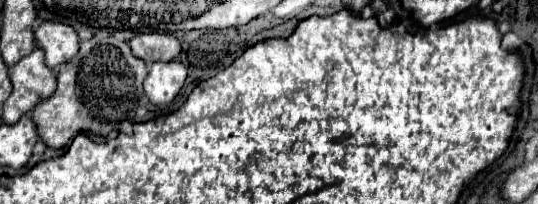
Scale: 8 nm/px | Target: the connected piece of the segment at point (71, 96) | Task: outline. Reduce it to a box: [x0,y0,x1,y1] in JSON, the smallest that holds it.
[30,37,146,149]

